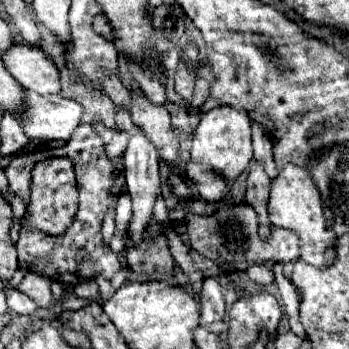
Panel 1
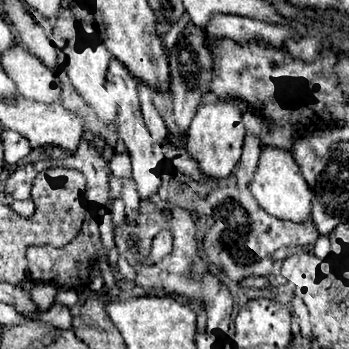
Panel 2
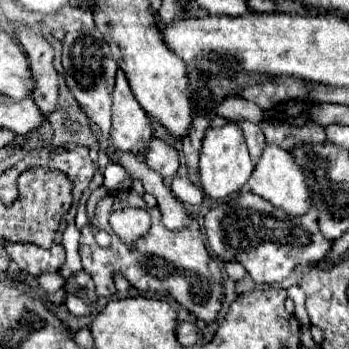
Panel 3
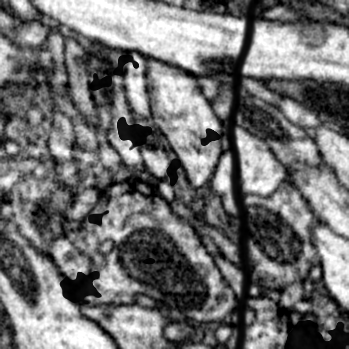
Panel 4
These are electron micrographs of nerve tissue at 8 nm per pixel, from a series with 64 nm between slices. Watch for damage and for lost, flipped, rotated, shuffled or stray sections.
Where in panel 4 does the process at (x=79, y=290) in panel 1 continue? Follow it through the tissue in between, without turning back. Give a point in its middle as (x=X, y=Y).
(x=140, y=332)

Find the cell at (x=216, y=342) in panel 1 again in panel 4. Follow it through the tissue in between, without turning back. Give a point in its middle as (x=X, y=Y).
(x=176, y=333)

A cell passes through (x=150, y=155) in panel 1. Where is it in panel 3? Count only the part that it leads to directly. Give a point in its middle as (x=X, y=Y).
(x=132, y=132)

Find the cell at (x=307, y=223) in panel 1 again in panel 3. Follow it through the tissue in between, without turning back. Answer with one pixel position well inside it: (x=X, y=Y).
(x=278, y=178)

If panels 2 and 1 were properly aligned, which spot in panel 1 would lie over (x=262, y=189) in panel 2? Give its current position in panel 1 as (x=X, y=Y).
(x=269, y=198)

